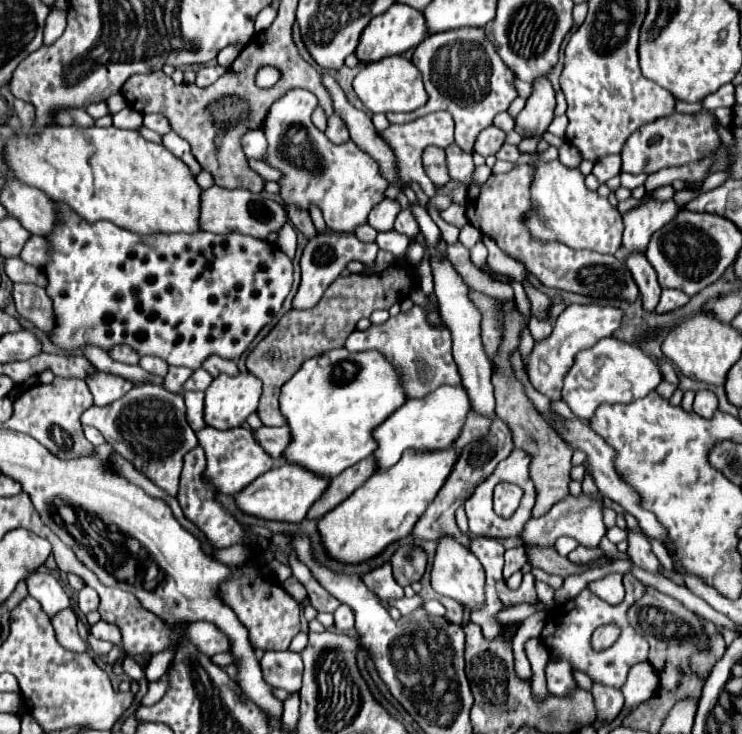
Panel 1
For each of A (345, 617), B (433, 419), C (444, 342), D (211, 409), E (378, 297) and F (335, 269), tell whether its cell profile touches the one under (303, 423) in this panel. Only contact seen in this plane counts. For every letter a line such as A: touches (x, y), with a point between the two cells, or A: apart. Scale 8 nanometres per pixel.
A: apart
B: touches (383, 422)
C: touches (387, 359)
D: apart
E: touches (294, 374)
F: apart

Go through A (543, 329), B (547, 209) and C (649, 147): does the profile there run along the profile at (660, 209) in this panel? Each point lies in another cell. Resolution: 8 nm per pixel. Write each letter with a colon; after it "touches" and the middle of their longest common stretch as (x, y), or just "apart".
A: apart
B: touches (622, 234)
C: apart

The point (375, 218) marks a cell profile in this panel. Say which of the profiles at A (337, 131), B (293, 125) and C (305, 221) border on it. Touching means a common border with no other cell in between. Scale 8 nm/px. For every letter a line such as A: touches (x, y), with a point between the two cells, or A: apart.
A: apart
B: touches (371, 210)
C: apart

